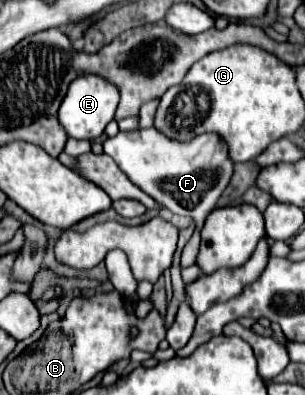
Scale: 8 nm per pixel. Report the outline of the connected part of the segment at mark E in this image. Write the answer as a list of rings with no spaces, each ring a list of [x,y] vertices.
[[[78,77],[78,81],[72,81],[60,105],[58,121],[68,137],[94,141],[104,133],[106,125],[114,119],[116,107],[118,107],[118,89],[114,89],[114,85],[108,85],[106,81],[102,81],[102,77]]]

